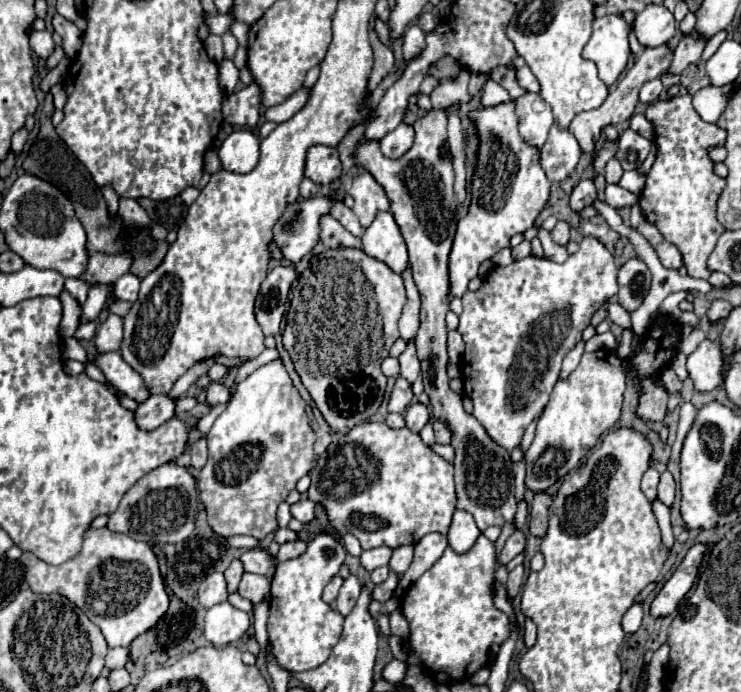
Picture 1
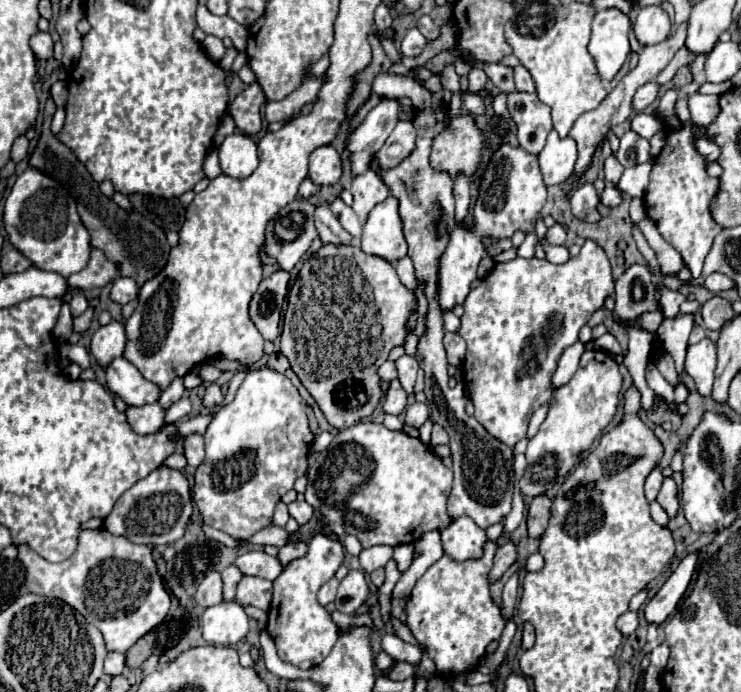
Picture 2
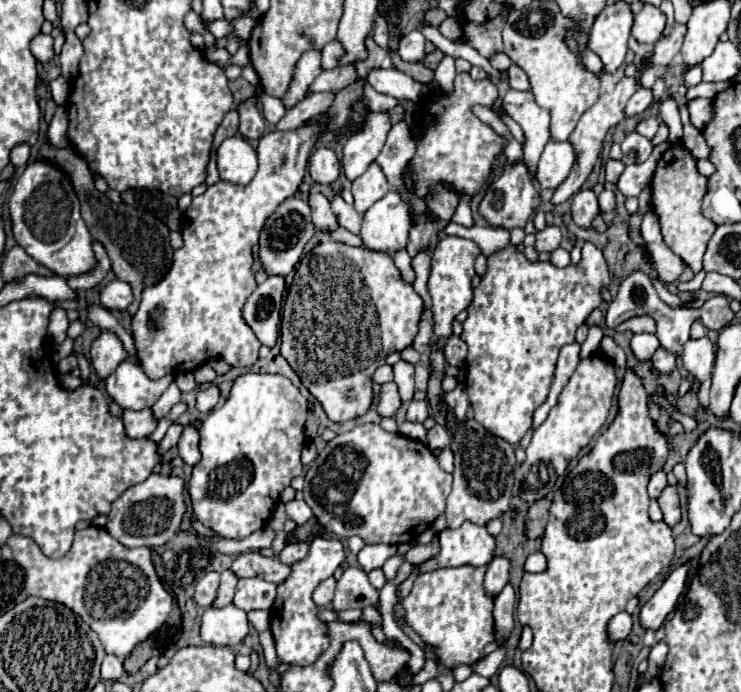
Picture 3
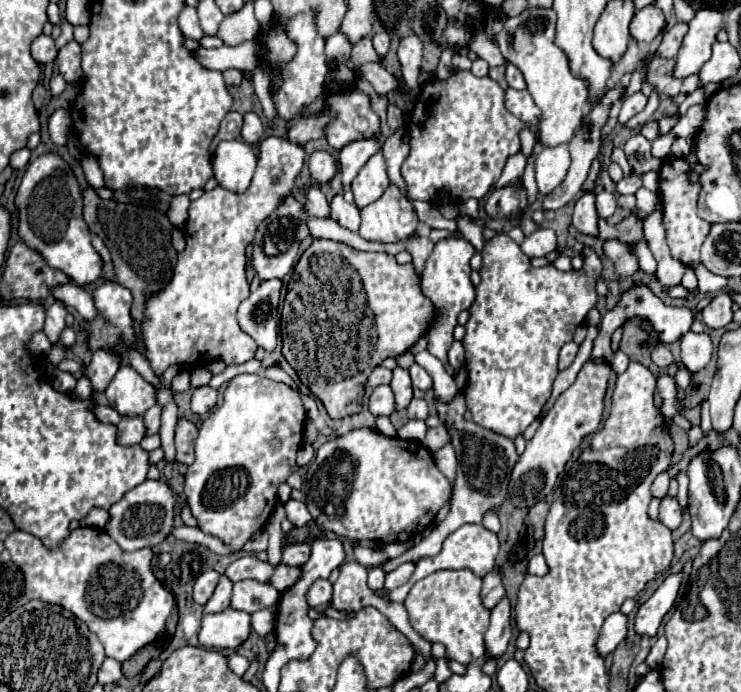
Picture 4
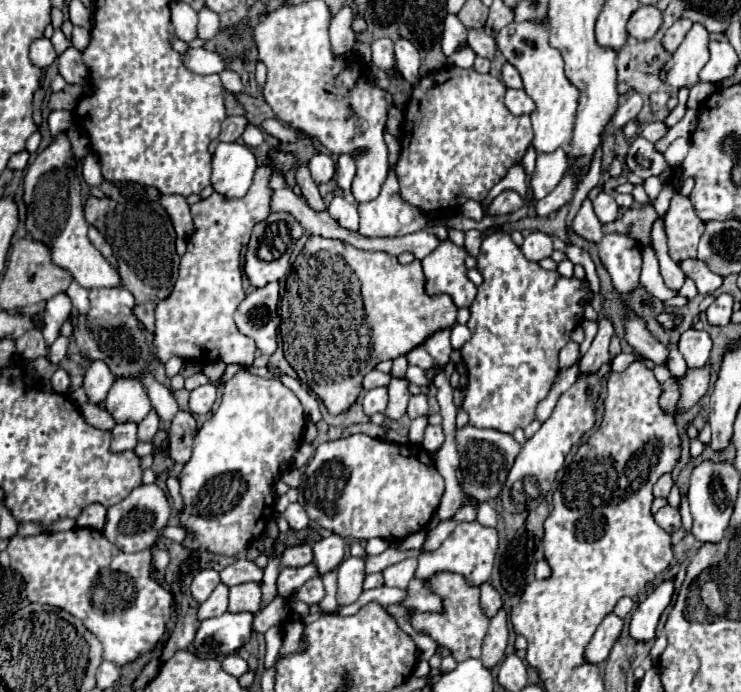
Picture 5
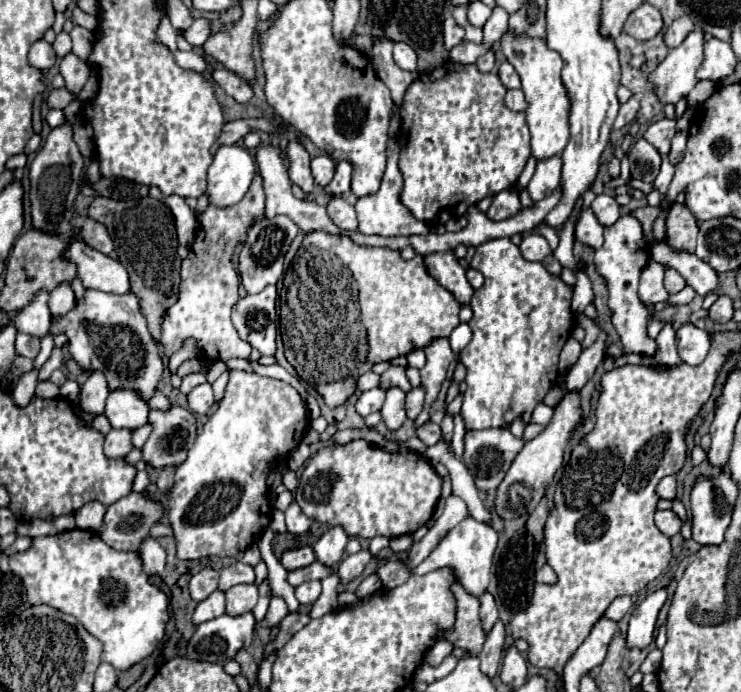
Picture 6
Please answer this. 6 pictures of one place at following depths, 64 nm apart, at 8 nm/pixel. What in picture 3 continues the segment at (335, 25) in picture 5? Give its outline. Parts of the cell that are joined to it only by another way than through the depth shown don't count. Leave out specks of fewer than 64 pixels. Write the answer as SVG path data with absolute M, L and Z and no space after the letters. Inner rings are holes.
M338 40L328 42L328 44L322 48L322 68L324 68L324 70L336 68L338 62L340 62L340 56L344 56L344 46L342 46Z

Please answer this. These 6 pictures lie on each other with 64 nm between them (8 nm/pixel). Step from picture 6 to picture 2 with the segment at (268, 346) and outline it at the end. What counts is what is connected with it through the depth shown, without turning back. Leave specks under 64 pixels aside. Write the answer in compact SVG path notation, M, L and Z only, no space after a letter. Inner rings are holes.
M276 270L272 276L264 278L250 302L250 320L258 328L264 340L274 342L280 336L280 314L284 296L288 292L290 274Z

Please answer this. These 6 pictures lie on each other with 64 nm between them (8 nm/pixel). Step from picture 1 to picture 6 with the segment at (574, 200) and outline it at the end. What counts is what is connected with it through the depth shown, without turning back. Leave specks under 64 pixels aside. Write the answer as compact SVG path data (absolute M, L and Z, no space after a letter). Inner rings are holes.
M588 208L580 214L578 222L576 222L576 240L590 246L590 248L600 248L600 244L604 242L602 240L602 232L604 232L604 226L596 220L594 212Z

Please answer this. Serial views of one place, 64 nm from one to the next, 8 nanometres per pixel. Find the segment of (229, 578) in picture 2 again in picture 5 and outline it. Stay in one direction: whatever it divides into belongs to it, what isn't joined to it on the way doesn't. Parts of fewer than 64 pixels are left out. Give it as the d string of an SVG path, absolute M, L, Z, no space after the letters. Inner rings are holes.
M218 584L216 590L212 592L212 596L200 604L198 608L198 620L208 620L214 616L220 616L228 610L228 586Z

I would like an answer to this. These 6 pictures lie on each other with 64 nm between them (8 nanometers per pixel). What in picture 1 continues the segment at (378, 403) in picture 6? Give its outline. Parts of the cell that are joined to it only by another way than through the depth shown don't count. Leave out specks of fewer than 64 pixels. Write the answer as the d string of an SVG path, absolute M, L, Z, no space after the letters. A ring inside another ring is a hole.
M396 378L394 390L390 394L390 402L388 402L388 412L398 412L404 414L404 410L410 406L414 394L412 394L412 386L404 380L404 378Z

